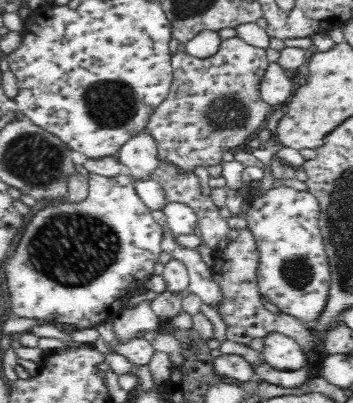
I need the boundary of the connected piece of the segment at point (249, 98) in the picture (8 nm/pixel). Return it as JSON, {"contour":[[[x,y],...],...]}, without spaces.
{"contour":[[[239,38],[226,39],[221,42],[219,50],[216,51],[216,55],[212,55],[212,57],[208,57],[208,59],[201,60],[192,57],[188,52],[180,49],[172,55],[171,64],[174,68],[174,73],[170,91],[168,92],[166,99],[162,101],[158,107],[155,107],[154,111],[150,114],[146,129],[152,132],[152,136],[154,136],[156,142],[158,142],[157,152],[159,159],[170,160],[172,163],[184,168],[184,170],[194,171],[198,166],[206,168],[210,165],[220,164],[224,151],[230,151],[230,149],[234,150],[235,148],[242,147],[242,143],[244,143],[250,134],[254,133],[254,131],[259,131],[265,126],[268,115],[275,109],[275,107],[262,100],[259,94],[260,78],[269,64],[268,58],[266,57],[266,50],[264,48],[253,47]]]}

